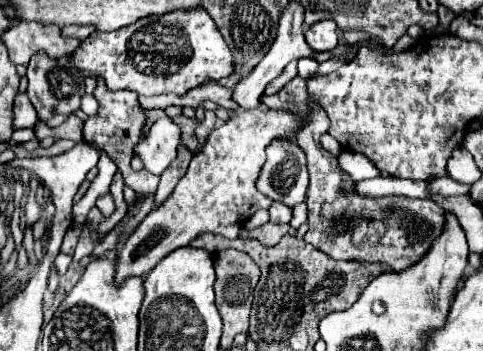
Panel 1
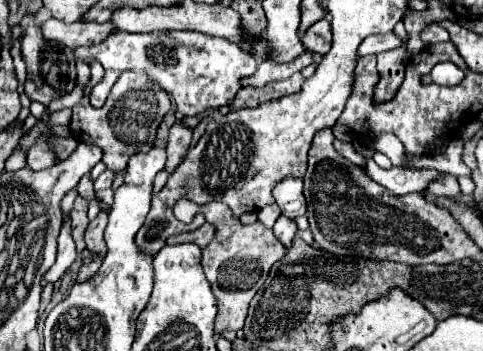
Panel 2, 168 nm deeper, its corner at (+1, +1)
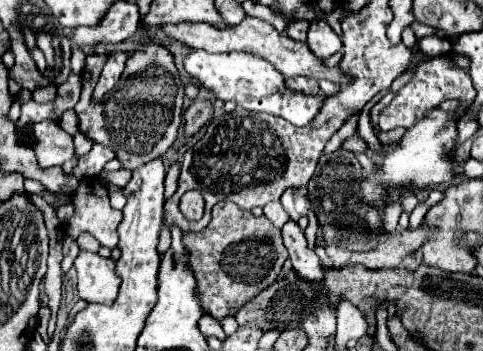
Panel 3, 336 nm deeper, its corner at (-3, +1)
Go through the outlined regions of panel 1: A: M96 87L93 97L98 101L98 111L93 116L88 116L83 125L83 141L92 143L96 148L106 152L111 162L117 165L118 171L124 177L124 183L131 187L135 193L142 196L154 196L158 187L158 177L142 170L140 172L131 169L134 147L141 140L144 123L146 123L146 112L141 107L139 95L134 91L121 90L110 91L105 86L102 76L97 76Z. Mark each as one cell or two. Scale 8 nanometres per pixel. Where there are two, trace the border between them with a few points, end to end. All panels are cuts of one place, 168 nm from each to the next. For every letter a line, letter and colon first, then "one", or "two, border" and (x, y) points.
A: one

